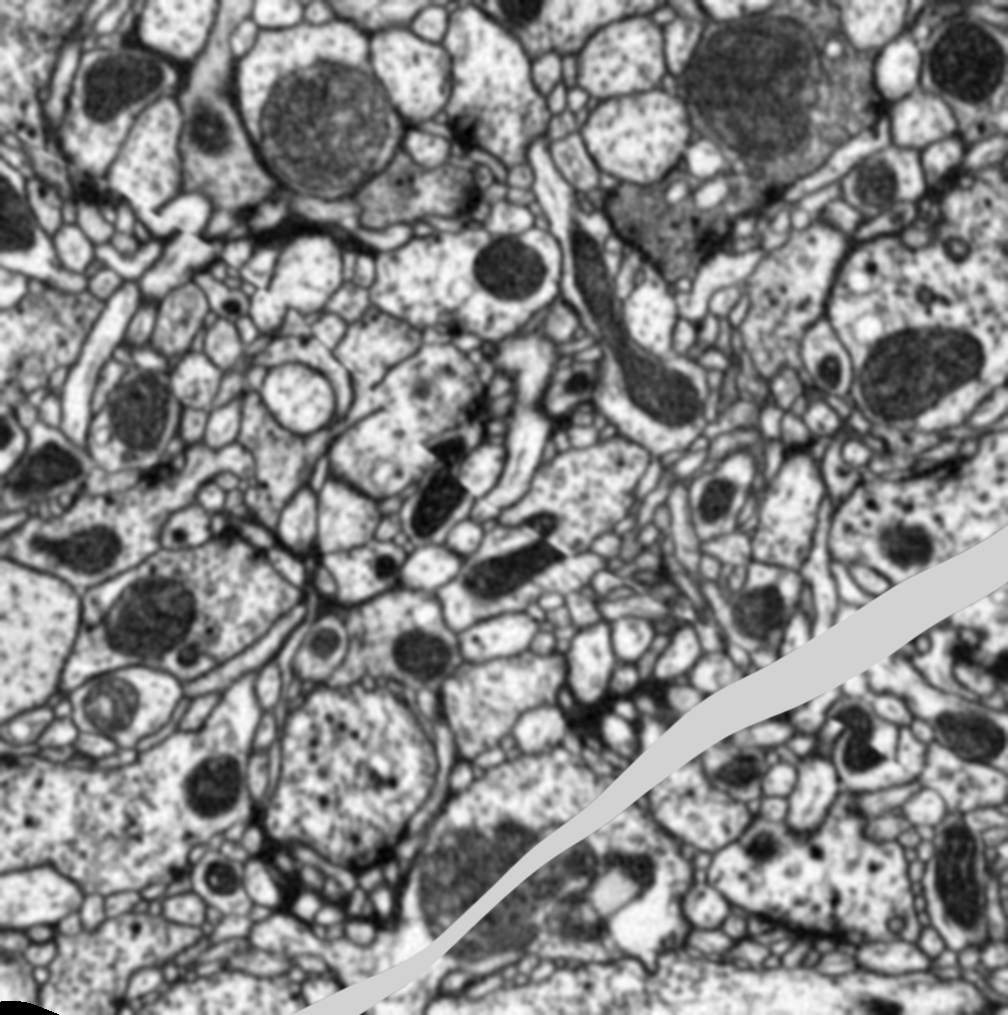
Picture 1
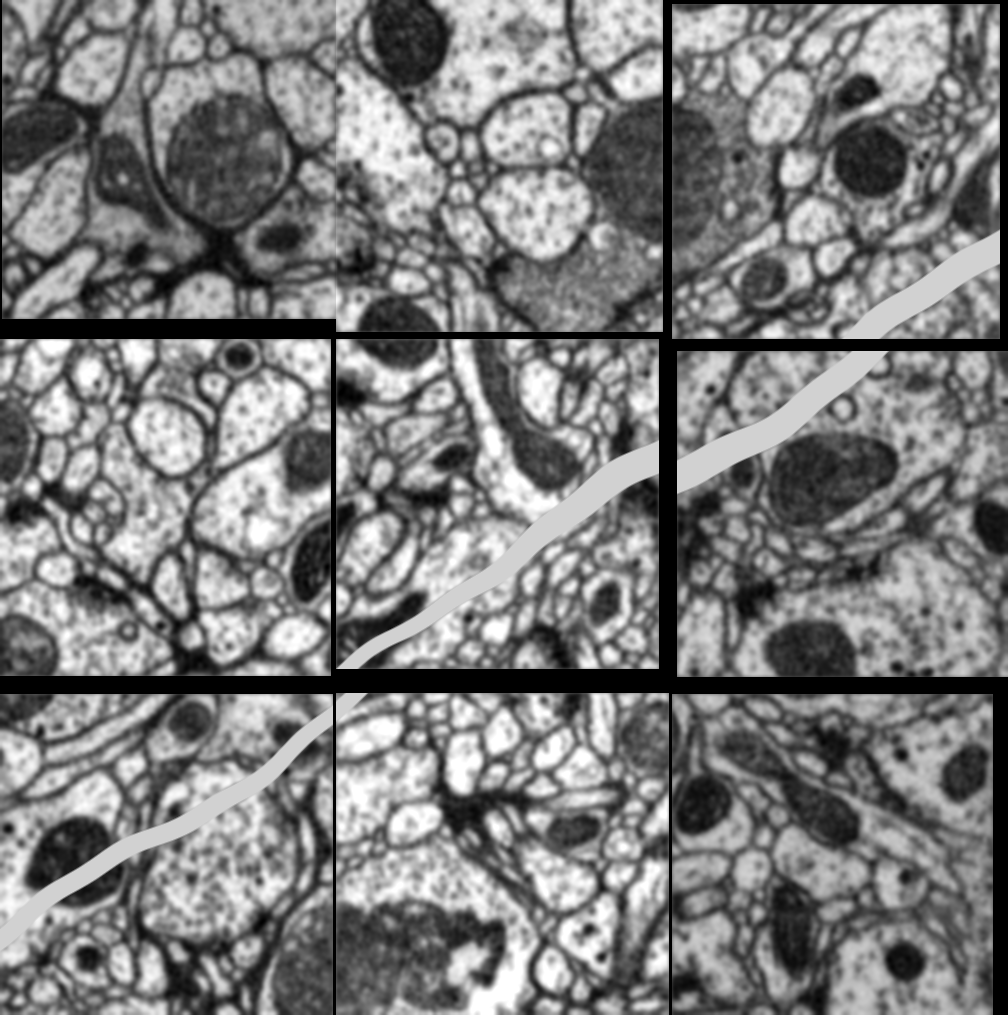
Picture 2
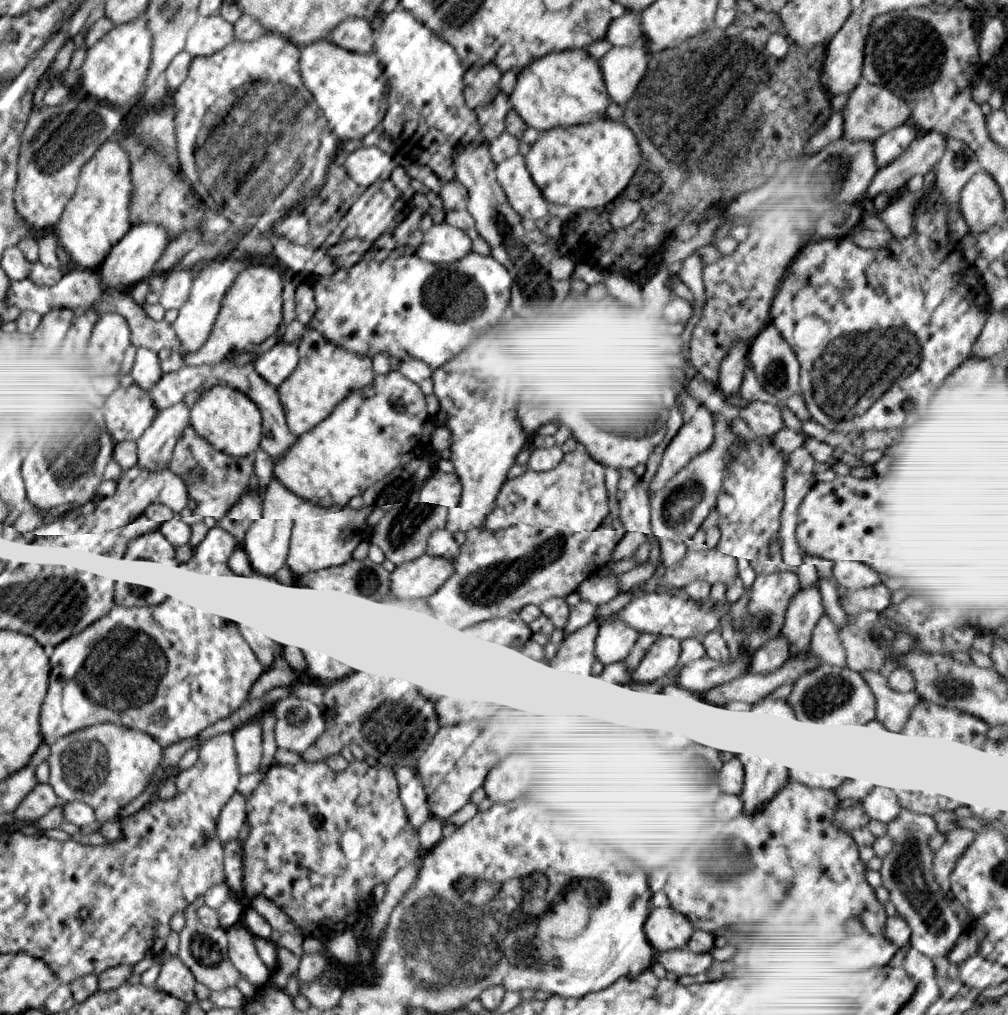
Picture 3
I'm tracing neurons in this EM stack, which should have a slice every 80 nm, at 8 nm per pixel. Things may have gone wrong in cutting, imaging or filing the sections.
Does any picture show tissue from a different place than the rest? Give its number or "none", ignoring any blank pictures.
none

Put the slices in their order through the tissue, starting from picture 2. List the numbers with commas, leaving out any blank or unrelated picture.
2, 1, 3

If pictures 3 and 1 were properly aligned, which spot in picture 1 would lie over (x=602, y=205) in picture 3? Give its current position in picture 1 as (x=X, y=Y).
(x=653, y=178)

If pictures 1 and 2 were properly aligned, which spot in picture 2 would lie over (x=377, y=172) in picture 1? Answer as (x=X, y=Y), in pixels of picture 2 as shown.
(x=271, y=202)

